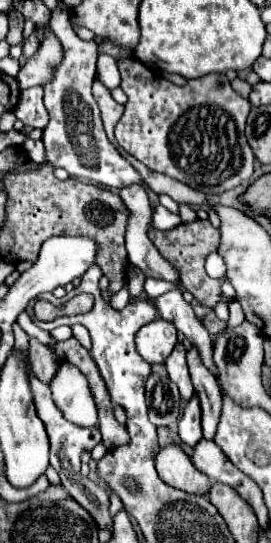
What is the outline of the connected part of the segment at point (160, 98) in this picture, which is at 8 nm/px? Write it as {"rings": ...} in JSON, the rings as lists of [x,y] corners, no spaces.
{"rings":[[[137,58],[119,60],[119,70],[121,70],[121,78],[123,78],[121,88],[123,88],[123,92],[127,94],[129,100],[127,100],[127,104],[125,104],[125,112],[123,112],[121,120],[119,120],[117,126],[115,126],[115,138],[117,138],[119,146],[121,146],[127,154],[135,156],[135,158],[137,158],[139,162],[143,162],[147,168],[151,168],[151,170],[155,170],[155,172],[163,172],[163,174],[167,174],[167,176],[173,176],[175,180],[179,180],[179,182],[183,182],[183,184],[187,184],[187,186],[191,186],[191,188],[195,188],[195,190],[199,190],[199,192],[203,192],[203,194],[223,194],[225,190],[239,186],[243,180],[247,180],[247,178],[253,174],[253,160],[255,160],[255,158],[253,158],[251,146],[247,144],[247,138],[245,138],[245,134],[243,134],[243,132],[245,132],[245,120],[247,120],[249,110],[251,110],[251,104],[249,104],[249,100],[245,100],[245,98],[241,98],[237,92],[233,92],[233,88],[231,88],[231,84],[229,84],[229,80],[225,78],[225,74],[209,74],[209,76],[203,76],[203,78],[199,78],[199,80],[187,80],[185,86],[175,86],[173,82],[157,76],[151,68],[147,68],[147,66],[145,66],[143,62],[139,62]]]}

